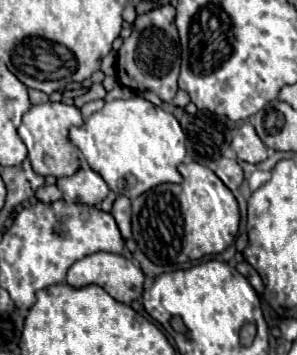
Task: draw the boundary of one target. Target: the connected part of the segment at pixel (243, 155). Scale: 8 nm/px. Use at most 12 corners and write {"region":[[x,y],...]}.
{"region":[[244,123],[232,149],[240,161],[262,163],[266,145],[250,123]]}

